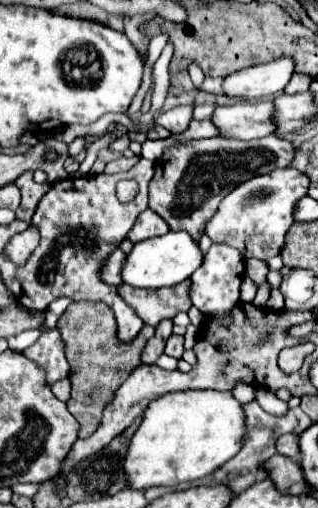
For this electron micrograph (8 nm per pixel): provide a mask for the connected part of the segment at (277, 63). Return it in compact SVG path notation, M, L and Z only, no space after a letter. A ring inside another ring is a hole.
M281 56L271 62L251 66L239 70L225 78L223 88L227 96L241 96L241 98L263 98L281 94L283 88L289 84L291 76L295 74L295 60Z

